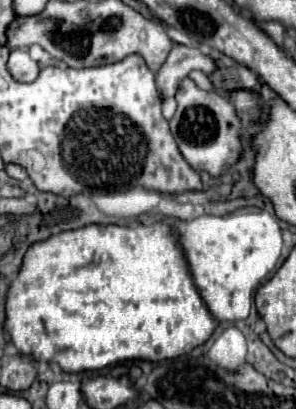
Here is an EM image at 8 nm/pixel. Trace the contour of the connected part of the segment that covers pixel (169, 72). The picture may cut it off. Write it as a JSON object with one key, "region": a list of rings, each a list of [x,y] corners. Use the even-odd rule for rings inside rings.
{"region":[[[173,45],[167,61],[157,71],[157,89],[161,97],[173,97],[177,93],[179,81],[187,77],[187,73],[193,69],[199,69],[205,75],[211,75],[217,71],[217,65],[209,55],[201,53],[197,47]]]}

